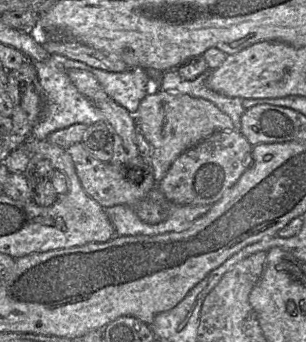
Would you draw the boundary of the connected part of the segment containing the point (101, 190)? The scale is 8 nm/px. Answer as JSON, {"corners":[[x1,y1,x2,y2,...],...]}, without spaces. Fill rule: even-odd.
{"corners":[[75,143,66,150,71,155,84,191,104,209,116,205,129,206,143,222,148,224,160,223,168,217,167,210,148,197,149,191,156,186,156,182,153,178,151,165,147,164,143,158,138,157,125,165,114,165,101,162,91,156,82,143],[133,168,139,168,143,171,143,179,139,183,133,183,126,178,126,171]]}

